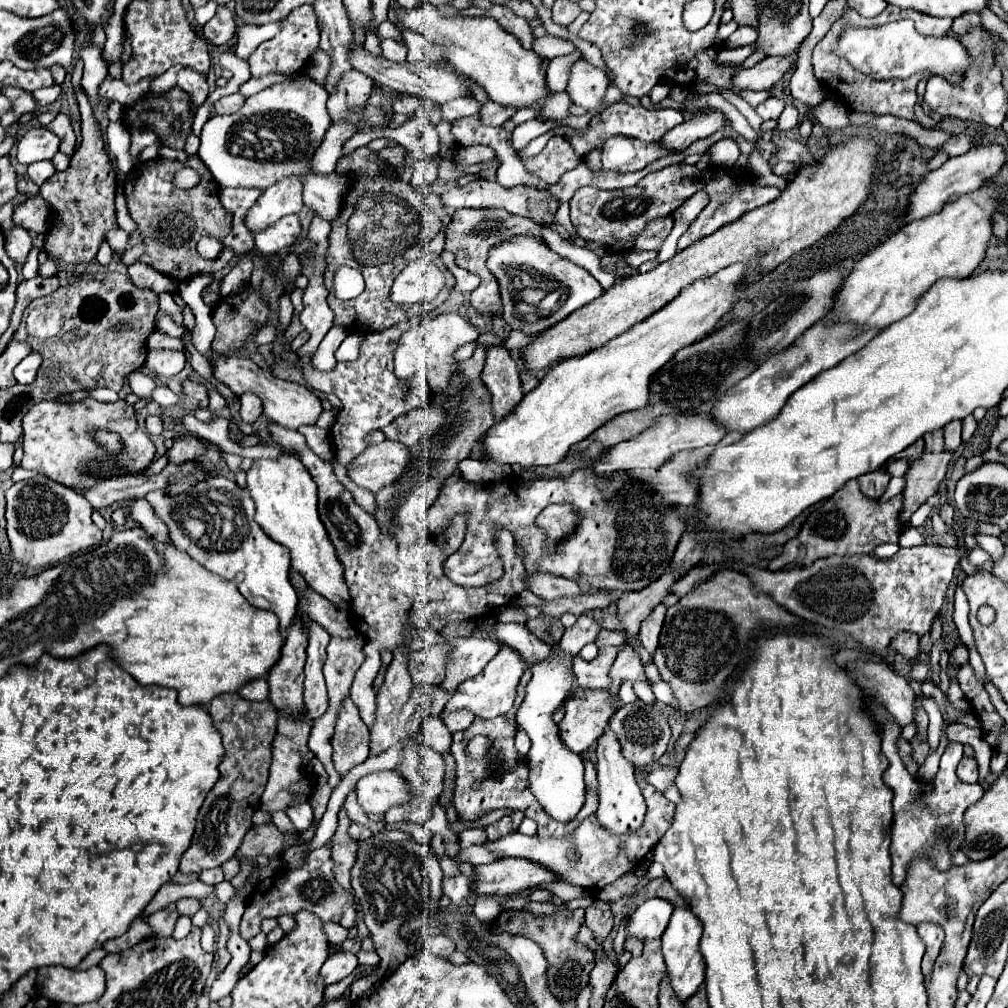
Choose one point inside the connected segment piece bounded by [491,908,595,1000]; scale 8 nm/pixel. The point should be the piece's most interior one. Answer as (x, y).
(570, 963)

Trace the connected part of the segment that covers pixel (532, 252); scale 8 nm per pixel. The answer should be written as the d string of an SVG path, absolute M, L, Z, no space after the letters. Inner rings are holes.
M513 236L511 240L497 244L489 250L489 258L487 258L487 268L491 270L491 274L497 278L499 282L499 292L501 292L501 302L503 302L503 318L505 322L515 328L525 332L527 336L537 336L539 332L547 330L549 326L561 322L565 316L569 316L573 310L593 302L595 298L599 298L603 294L601 284L581 266L573 264L571 260L559 256L557 252L553 252L543 240L535 240L535 236ZM507 268L521 268L521 270L539 270L543 276L551 278L551 280L559 280L561 288L565 290L565 294L559 298L559 302L545 314L545 310L537 310L531 314L515 314L515 302L511 298L511 278L507 276Z

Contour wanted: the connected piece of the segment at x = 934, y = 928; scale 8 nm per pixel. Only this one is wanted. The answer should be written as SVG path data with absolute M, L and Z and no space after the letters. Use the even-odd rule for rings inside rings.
M919 924L917 926L917 932L921 936L921 940L925 942L927 946L927 952L925 952L925 958L923 958L923 974L929 976L931 970L933 970L933 964L939 956L939 950L941 950L941 944L943 944L943 928L937 926L937 924Z

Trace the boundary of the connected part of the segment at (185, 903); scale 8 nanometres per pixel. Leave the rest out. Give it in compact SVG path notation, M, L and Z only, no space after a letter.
M181 898L181 900L177 902L177 912L179 912L181 916L193 916L199 908L201 908L201 904L199 904L197 898Z

